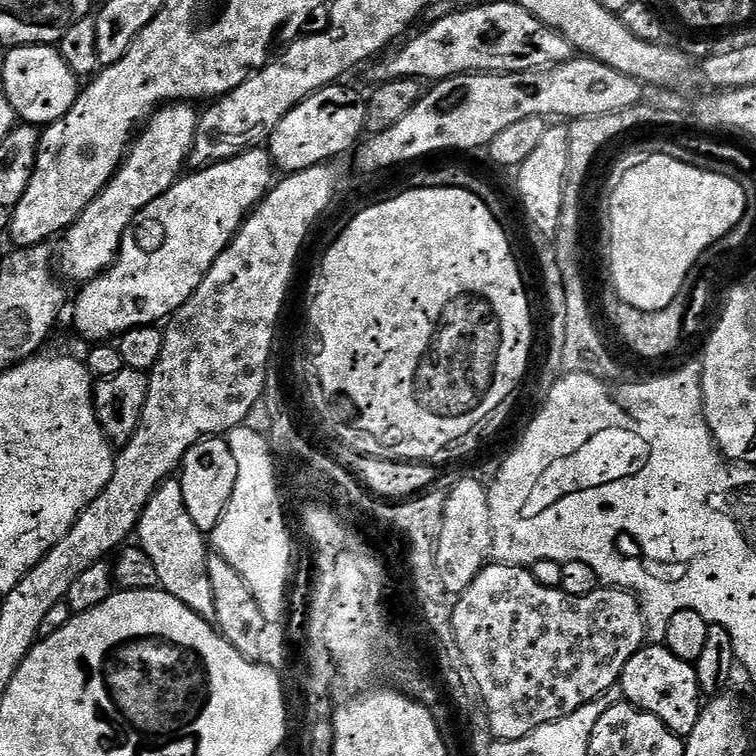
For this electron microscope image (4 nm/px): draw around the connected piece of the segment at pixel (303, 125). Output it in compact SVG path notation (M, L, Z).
M340 82L329 84L313 96L307 96L302 103L294 106L294 110L290 110L290 114L286 114L286 118L282 118L282 122L278 122L274 134L268 139L266 151L273 165L279 171L281 168L281 173L291 174L319 164L327 165L332 162L328 160L343 152L351 153L357 147L366 132L366 100L354 89L343 88L342 85Z

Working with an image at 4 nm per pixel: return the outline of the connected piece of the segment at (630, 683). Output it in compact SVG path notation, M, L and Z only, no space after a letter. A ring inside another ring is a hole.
M645 646L636 652L634 658L630 658L630 662L626 662L620 675L618 688L619 691L624 691L623 699L627 703L654 714L654 718L658 718L671 732L681 738L686 738L692 733L700 717L702 693L695 663L678 658L667 646Z

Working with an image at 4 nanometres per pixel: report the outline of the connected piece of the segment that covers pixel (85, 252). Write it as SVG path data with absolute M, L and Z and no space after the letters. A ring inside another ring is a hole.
M173 102L161 107L133 139L123 164L109 184L63 233L59 241L60 252L58 248L58 272L65 281L87 282L101 276L116 261L116 255L120 253L120 239L132 225L134 217L181 179L196 141L198 112L192 108L195 107L188 102Z

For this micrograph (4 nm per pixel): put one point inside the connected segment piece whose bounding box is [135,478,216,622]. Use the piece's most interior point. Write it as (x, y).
(175, 546)

